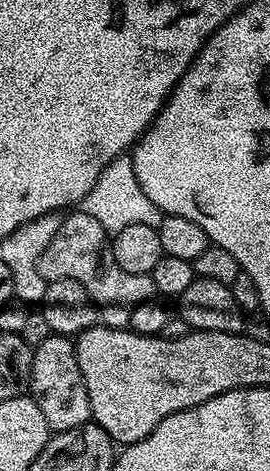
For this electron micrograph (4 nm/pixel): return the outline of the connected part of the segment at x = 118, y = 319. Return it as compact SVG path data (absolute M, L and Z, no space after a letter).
M75 211L67 214L72 216L64 215L60 219L57 234L53 234L53 242L49 242L49 246L45 246L45 254L41 254L39 269L43 279L48 282L53 280L81 282L81 286L85 286L85 290L95 299L96 304L104 309L124 308L124 312L111 312L108 316L106 313L105 320L108 325L130 325L131 314L127 310L156 295L153 278L150 275L129 274L129 270L121 270L121 266L117 266L115 255L111 252L109 233L105 230L105 226L101 226L101 222L97 222L97 218L93 218L89 213Z

